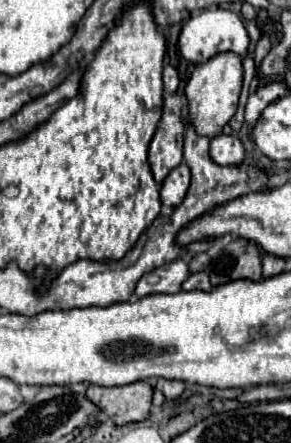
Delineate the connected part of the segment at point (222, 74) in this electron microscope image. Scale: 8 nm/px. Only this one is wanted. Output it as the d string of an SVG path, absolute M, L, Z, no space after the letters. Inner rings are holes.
M232 51L218 53L206 63L196 65L186 85L186 97L188 97L188 121L196 127L198 135L214 137L230 121L230 117L236 113L236 107L238 107L242 77L244 77L242 55L236 55Z

